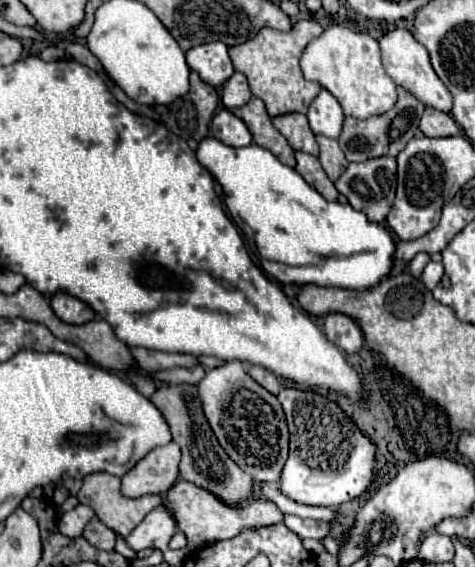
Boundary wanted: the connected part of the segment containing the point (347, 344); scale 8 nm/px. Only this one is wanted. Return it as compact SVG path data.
M329 313L325 317L325 335L347 353L355 353L363 345L363 331L359 323L345 313Z

